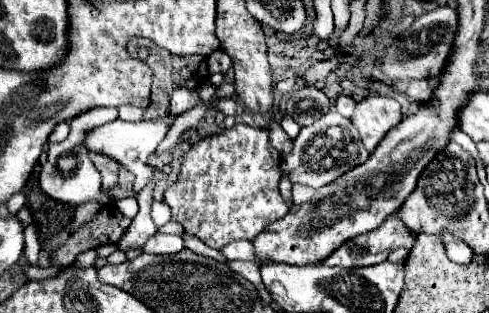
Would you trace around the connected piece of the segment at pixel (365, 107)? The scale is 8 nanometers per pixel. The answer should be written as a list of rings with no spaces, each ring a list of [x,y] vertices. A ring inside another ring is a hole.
[[[368,96],[356,104],[350,120],[358,128],[364,148],[372,152],[388,134],[388,130],[396,128],[396,124],[402,122],[400,102],[390,96]]]

